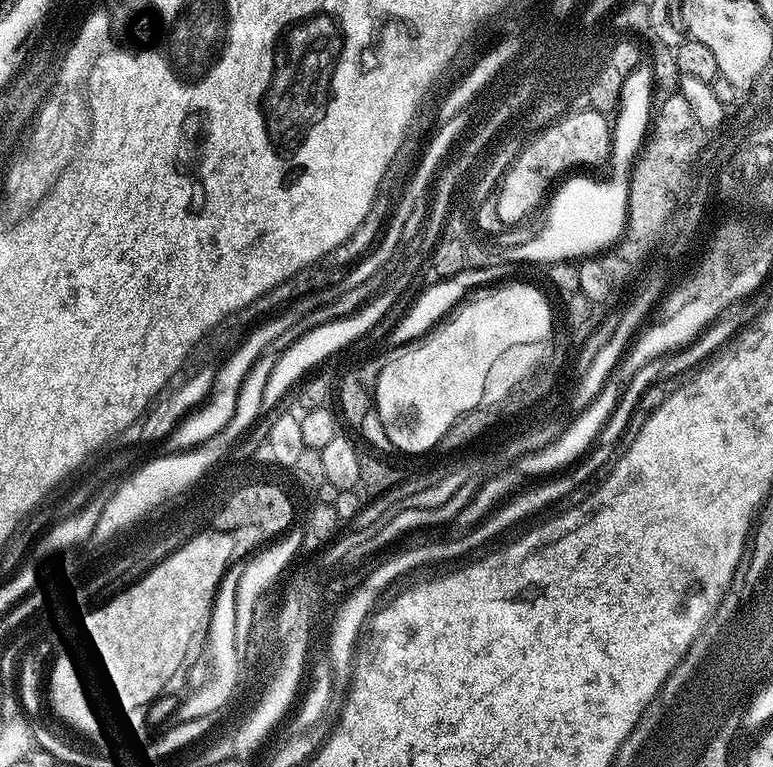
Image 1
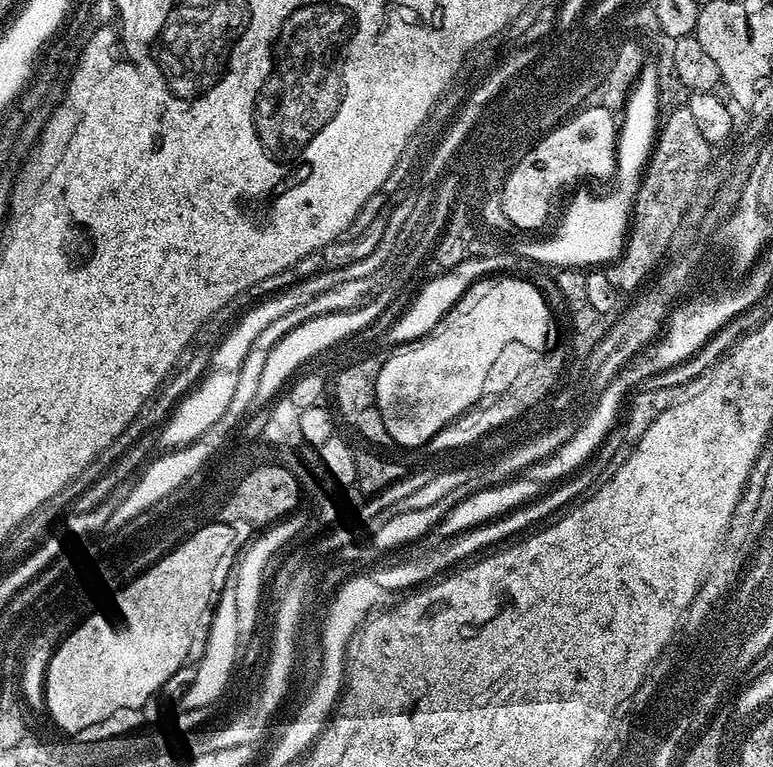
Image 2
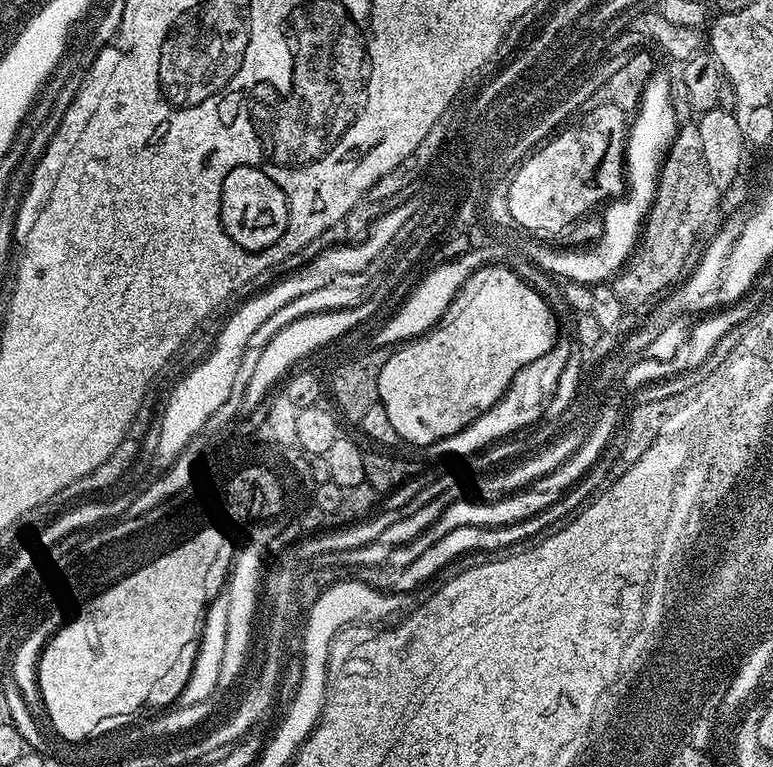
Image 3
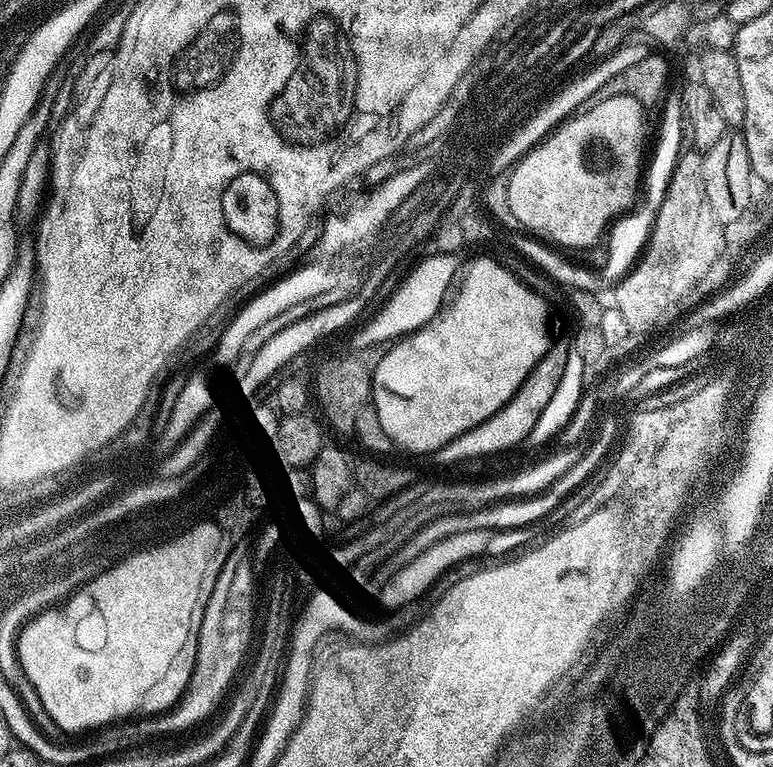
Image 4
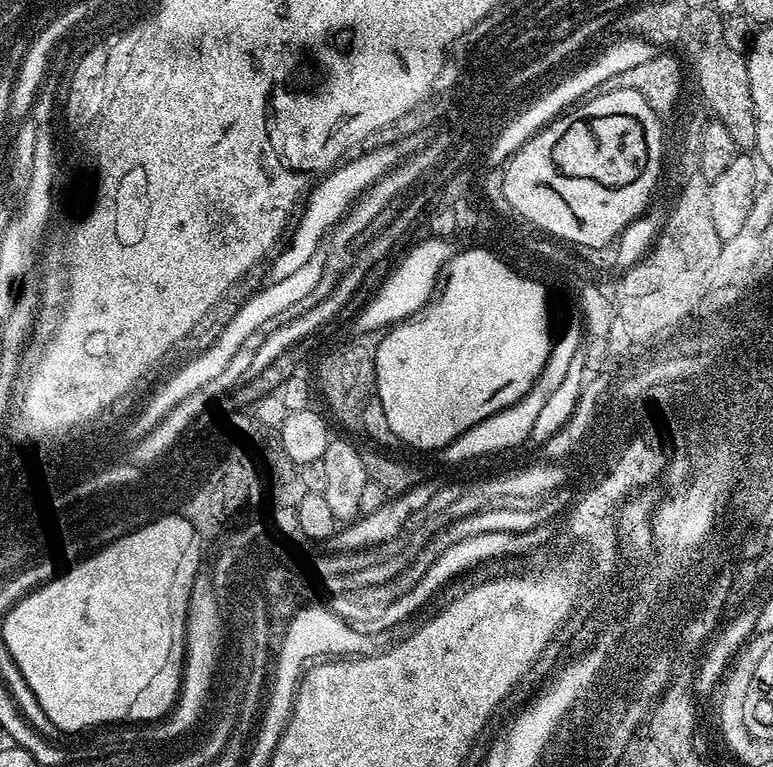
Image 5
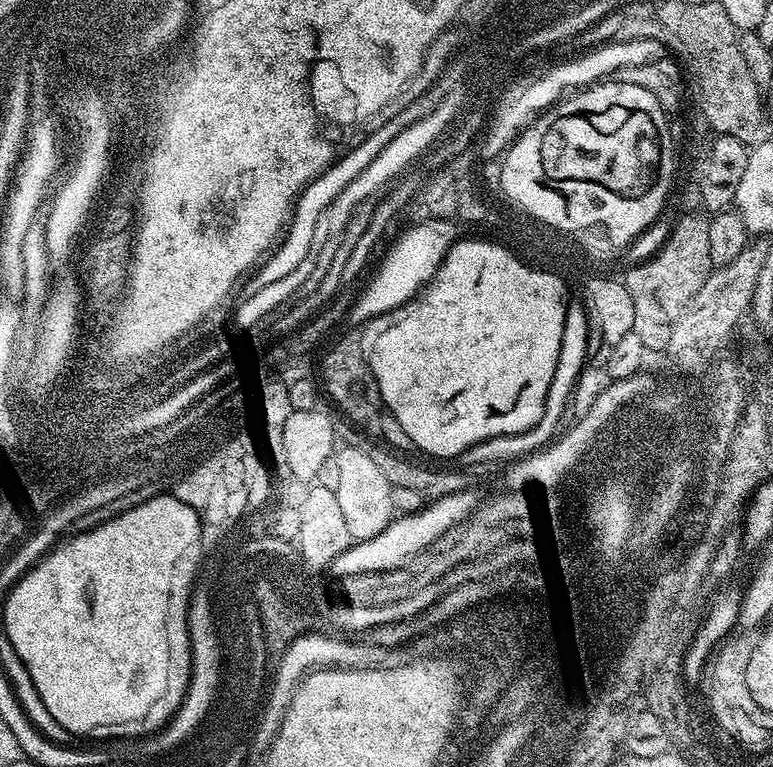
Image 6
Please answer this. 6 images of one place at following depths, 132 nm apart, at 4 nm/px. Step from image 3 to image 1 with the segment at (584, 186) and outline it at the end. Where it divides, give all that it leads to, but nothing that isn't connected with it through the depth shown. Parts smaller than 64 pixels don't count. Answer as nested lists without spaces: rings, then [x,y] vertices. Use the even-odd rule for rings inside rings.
[[[572,110],[532,136],[520,149],[499,182],[497,208],[502,224],[516,224],[523,216],[530,215],[540,203],[541,207],[550,189],[557,183],[555,180],[563,172],[568,172],[571,168],[580,168],[583,164],[600,164],[603,160],[605,163],[614,143],[614,132],[613,129],[608,129],[608,123],[609,117],[597,112]]]

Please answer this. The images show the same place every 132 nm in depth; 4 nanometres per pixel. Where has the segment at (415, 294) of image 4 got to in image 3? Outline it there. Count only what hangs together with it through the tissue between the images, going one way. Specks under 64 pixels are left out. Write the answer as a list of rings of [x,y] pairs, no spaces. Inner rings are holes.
[[[492,244],[481,246],[479,248],[471,248],[470,251],[465,252],[463,259],[457,264],[450,264],[448,267],[440,269],[435,275],[424,283],[420,292],[416,292],[415,299],[408,303],[407,308],[404,308],[404,313],[400,316],[395,313],[384,320],[385,324],[378,328],[376,334],[380,340],[391,340],[393,344],[399,345],[401,342],[407,342],[415,337],[423,336],[425,332],[429,331],[443,316],[445,310],[452,305],[456,298],[456,293],[460,291],[462,285],[468,281],[470,277],[476,273],[480,268],[488,265],[496,266],[505,259],[505,249],[502,250],[498,245]]]

